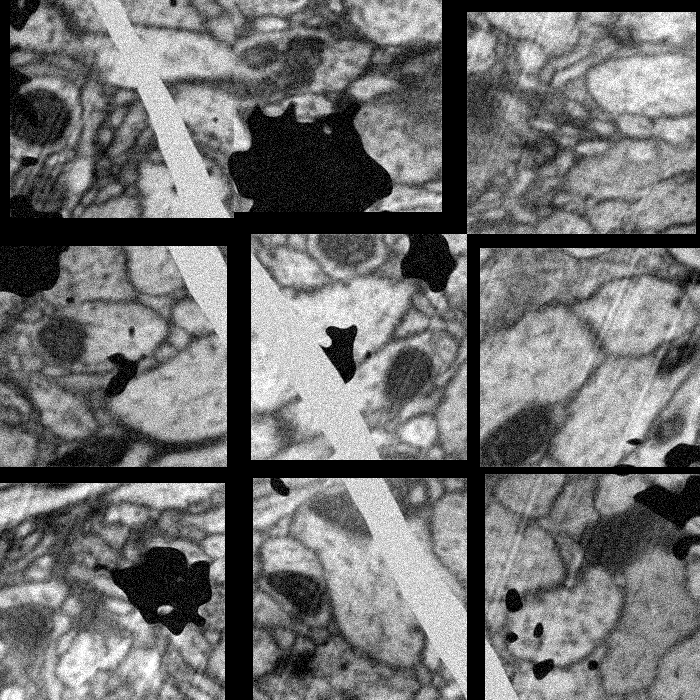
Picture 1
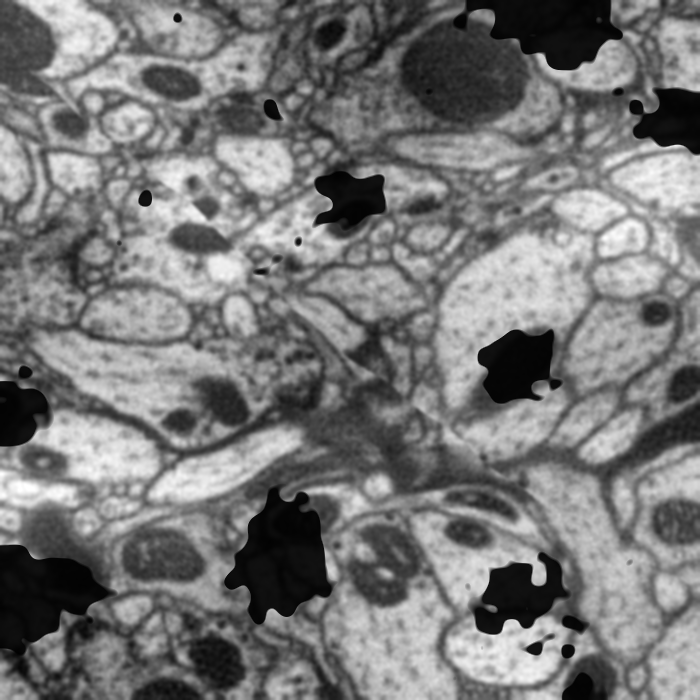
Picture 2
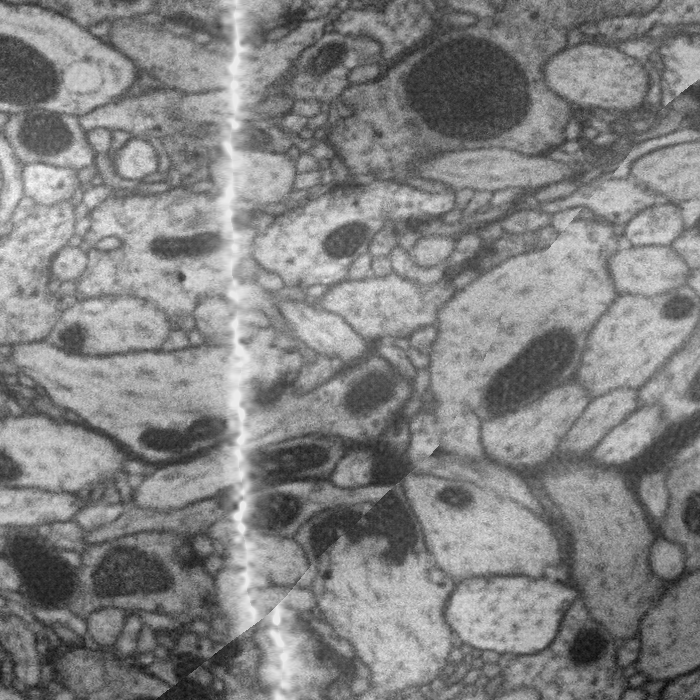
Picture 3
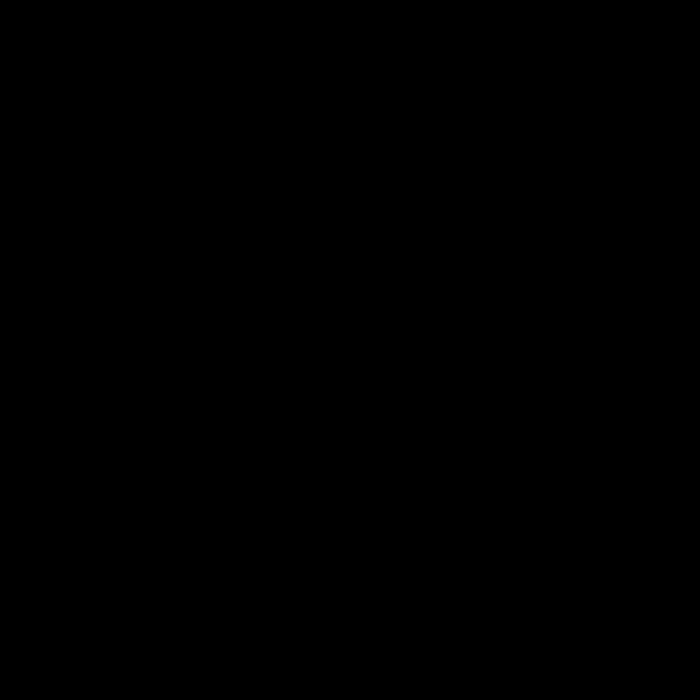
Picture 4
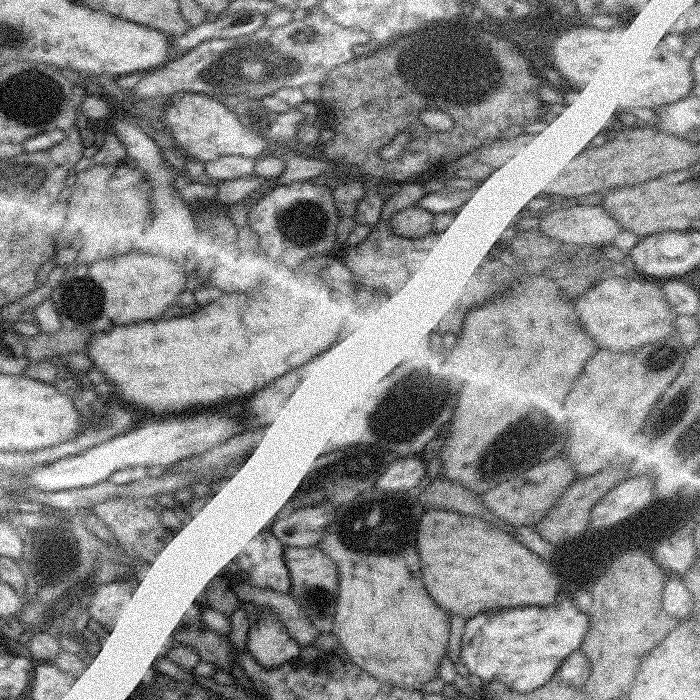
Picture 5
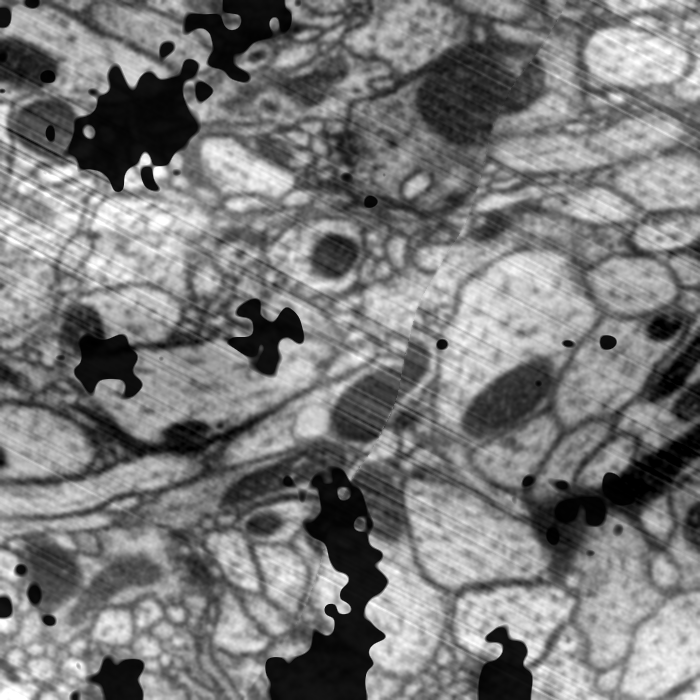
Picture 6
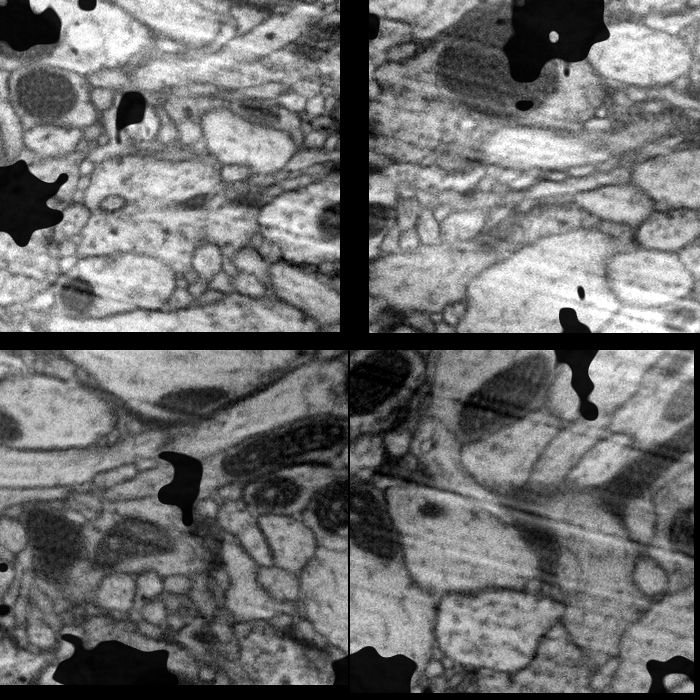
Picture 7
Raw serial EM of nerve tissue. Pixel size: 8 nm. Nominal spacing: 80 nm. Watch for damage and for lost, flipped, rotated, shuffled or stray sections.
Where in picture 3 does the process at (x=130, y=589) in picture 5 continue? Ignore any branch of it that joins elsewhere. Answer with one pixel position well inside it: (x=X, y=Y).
(x=106, y=625)

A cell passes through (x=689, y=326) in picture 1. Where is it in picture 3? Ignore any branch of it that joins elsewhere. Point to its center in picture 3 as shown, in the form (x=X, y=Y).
(x=642, y=271)

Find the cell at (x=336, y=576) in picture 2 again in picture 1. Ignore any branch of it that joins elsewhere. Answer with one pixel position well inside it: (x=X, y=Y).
(x=293, y=575)

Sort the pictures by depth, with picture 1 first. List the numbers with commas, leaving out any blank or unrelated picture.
1, 5, 6, 7, 3, 2

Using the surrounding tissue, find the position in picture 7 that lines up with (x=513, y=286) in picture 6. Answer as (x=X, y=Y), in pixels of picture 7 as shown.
(x=524, y=283)

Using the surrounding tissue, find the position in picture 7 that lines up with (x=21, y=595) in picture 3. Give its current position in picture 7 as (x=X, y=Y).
(x=30, y=557)

